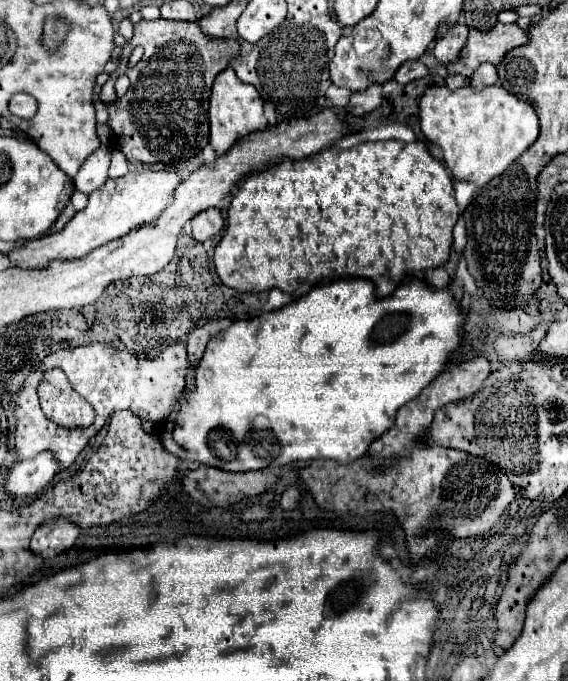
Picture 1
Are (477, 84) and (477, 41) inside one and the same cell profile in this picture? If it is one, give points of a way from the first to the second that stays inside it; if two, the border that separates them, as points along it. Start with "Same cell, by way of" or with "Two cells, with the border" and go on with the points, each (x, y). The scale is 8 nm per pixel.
Two cells, with the border (468, 77), (470, 77), (482, 64), (490, 63), (497, 67)

